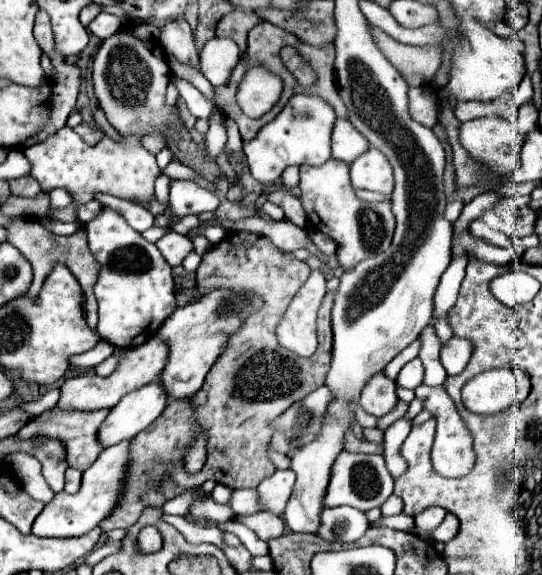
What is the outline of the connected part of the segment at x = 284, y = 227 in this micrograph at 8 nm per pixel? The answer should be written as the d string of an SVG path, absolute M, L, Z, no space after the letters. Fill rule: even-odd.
M251 217L251 219L243 219L239 223L227 223L225 229L229 231L249 231L249 233L257 233L257 235L267 235L279 249L285 251L297 251L297 249L305 249L307 243L311 241L309 235L305 233L305 229L289 223L287 219L283 221L271 221L271 219L261 219L261 217Z

